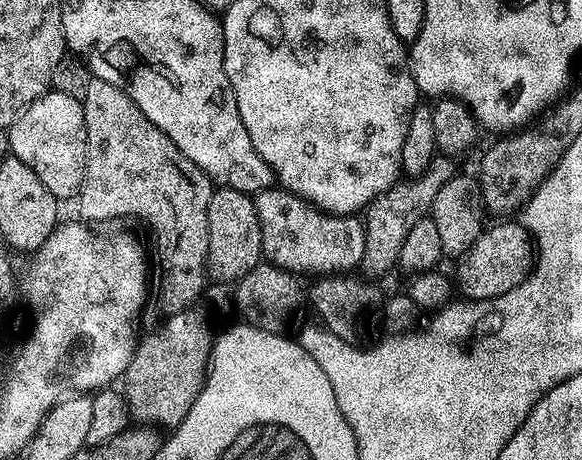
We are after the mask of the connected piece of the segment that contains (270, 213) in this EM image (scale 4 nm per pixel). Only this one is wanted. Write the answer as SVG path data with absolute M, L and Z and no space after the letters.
M283 188L255 195L258 224L262 224L263 257L291 274L323 276L352 272L363 263L366 232L363 221L351 214L328 214Z

